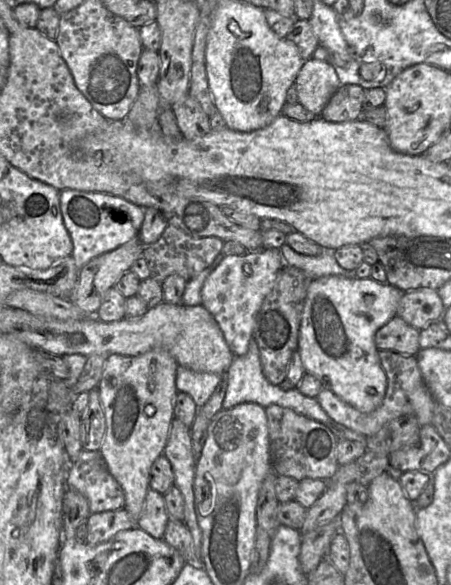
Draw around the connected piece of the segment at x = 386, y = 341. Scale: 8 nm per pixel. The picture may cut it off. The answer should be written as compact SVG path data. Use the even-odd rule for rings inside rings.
M395 316L376 332L375 344L378 350L390 350L405 356L415 356L421 349L419 334L419 329Z

